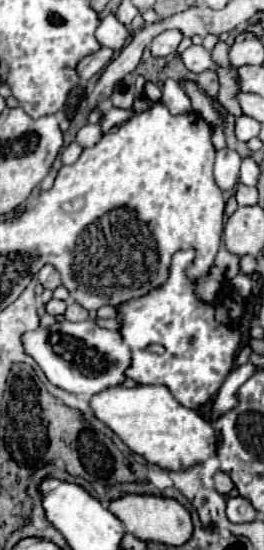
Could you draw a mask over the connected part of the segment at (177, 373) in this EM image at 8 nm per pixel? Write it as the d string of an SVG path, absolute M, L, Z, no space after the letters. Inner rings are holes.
M191 249L175 253L167 283L141 299L119 305L119 313L123 319L121 335L133 349L133 363L131 369L127 369L127 377L139 381L141 385L165 385L171 393L175 393L179 403L197 410L197 407L205 405L219 391L221 383L231 371L241 335L237 333L235 323L227 317L227 309L223 307L227 289L221 291L213 303L201 303L195 297L193 281L189 281L185 275L193 255L195 253ZM151 343L161 343L165 353L139 353Z

